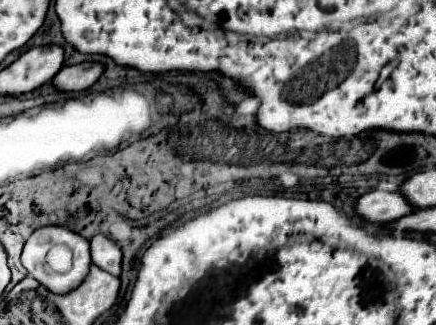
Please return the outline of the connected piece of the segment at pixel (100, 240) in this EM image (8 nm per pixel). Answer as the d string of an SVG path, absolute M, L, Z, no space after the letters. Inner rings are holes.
M104 234L92 236L90 246L92 246L92 262L102 270L120 276L120 262L122 262L120 246Z

